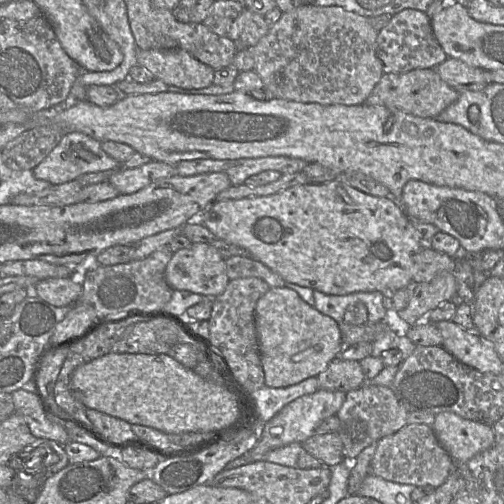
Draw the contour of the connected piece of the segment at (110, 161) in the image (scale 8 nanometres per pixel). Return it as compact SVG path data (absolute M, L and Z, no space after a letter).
M65 132L58 145L32 171L35 178L58 185L77 179L86 173L116 171L119 166L116 160L102 150L101 142L81 132Z

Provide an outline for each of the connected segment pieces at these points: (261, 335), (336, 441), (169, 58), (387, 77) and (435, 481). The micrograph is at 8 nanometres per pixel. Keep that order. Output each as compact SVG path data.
M270 287L255 306L257 333L265 385L283 388L317 377L344 348L337 322L311 307L293 290Z
M338 432L314 434L301 445L307 453L329 468L345 459L343 443Z
M136 47L136 57L138 65L168 86L190 90L213 84L215 70L185 50L138 50Z
M435 68L415 69L405 73L384 73L364 104L392 107L421 118L436 118L458 99L459 94L440 78Z
M406 424L397 432L381 438L370 463L370 474L416 487L430 485L437 488L454 469L455 462L437 440L432 427L426 424Z

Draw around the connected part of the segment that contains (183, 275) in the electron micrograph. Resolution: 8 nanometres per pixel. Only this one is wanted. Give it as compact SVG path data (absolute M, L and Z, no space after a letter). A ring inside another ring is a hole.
M191 243L188 248L174 252L166 266L164 275L167 284L173 290L186 290L203 295L207 299L222 294L229 283L225 260L209 243Z

